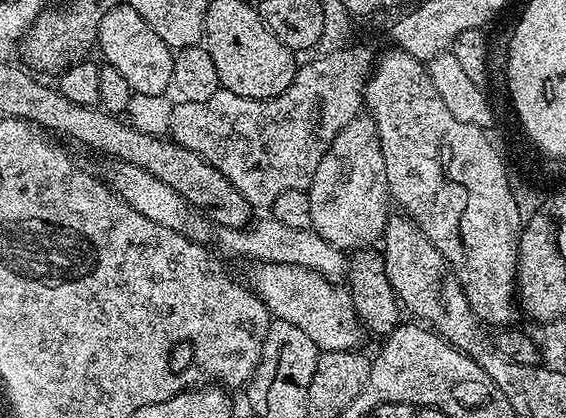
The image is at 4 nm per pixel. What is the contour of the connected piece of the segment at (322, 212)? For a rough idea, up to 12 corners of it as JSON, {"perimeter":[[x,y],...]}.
{"perimeter":[[375,121],[333,138],[309,198],[340,252],[380,239],[392,203]]}

